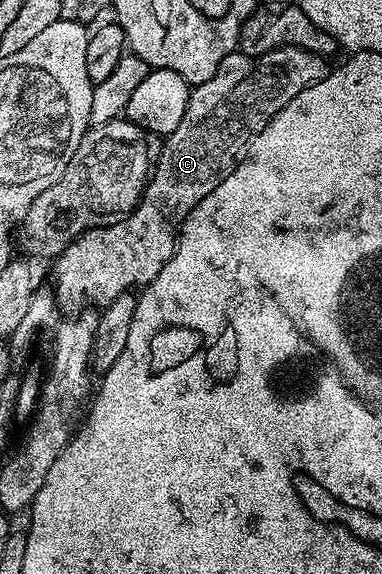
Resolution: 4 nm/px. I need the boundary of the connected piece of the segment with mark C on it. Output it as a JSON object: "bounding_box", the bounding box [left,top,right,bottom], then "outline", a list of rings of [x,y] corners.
{"bounding_box":[54,45,329,315],"outline":[[[287,45],[257,57],[248,57],[239,51],[226,55],[218,71],[214,71],[214,75],[206,79],[206,83],[195,86],[189,92],[186,115],[182,115],[182,123],[178,123],[178,127],[174,127],[174,131],[163,138],[164,145],[162,141],[152,175],[135,211],[118,223],[87,229],[55,258],[54,292],[57,306],[65,314],[80,315],[91,310],[88,309],[91,305],[109,305],[111,301],[118,299],[118,295],[149,285],[158,271],[162,271],[170,255],[174,255],[180,226],[190,215],[190,211],[194,211],[194,207],[198,207],[198,203],[202,203],[202,199],[206,199],[206,195],[210,195],[210,191],[214,191],[214,187],[218,187],[218,183],[222,183],[222,179],[226,179],[226,175],[234,171],[252,138],[267,127],[270,118],[278,115],[278,111],[282,111],[282,107],[286,107],[286,103],[290,103],[290,99],[294,99],[298,91],[326,79],[328,72],[329,58],[299,49],[296,45]]]}

